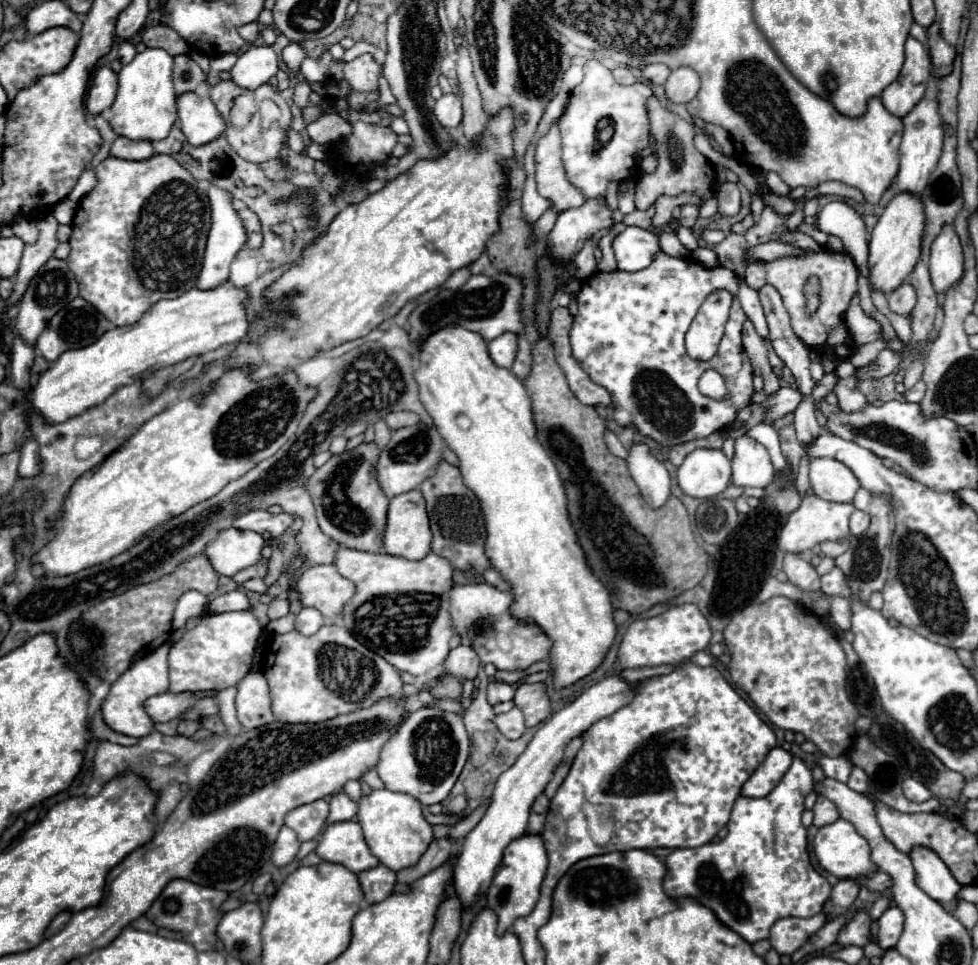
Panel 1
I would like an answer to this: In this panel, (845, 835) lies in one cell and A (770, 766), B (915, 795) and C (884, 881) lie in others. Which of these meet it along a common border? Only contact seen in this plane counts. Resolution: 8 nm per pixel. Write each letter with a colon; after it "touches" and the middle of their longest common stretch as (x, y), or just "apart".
A: apart
B: apart
C: touches (870, 875)

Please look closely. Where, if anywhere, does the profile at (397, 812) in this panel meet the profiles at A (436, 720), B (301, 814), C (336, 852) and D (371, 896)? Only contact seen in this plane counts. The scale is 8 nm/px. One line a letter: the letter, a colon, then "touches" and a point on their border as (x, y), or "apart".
A: touches (408, 794)
B: apart
C: touches (366, 841)
D: touches (387, 867)

